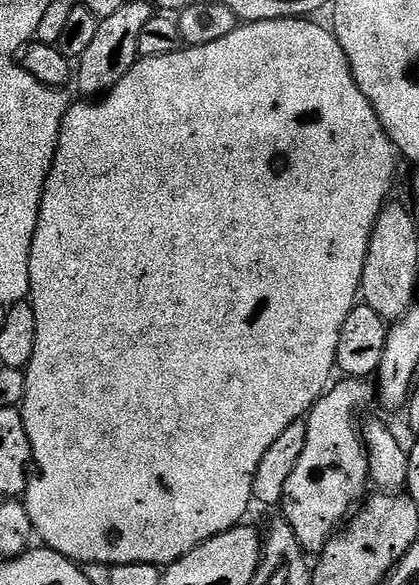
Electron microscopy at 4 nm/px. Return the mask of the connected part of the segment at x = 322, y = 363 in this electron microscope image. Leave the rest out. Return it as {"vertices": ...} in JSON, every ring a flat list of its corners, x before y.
{"vertices":[[284,17,274,21,251,21,238,24,231,35,224,39,215,39,215,43,182,47,171,55,155,55,141,57,119,79,114,89,109,90,100,99,85,99,82,105,70,104,67,115,63,119,63,127,59,135,59,147,55,151,55,159,51,163,51,171,47,175,47,183,43,187,43,199,39,207,39,223,35,227,35,239,31,239,31,279,29,280,28,304,35,311,35,355,31,355,31,363,25,371,25,397,19,406,21,418,27,427,27,439,31,443,33,465,41,474,30,480,28,489,23,494,23,504,33,524,34,534,42,537,44,544,59,555,63,555,82,567,89,565,156,565,168,567,183,555,195,551,203,543,207,543,215,535,226,533,246,520,245,512,249,505,254,504,253,480,255,471,259,471,259,463,263,455,267,455,267,447,291,427,291,423,302,420,312,409,315,402,330,388,329,376,337,369,337,348,339,347,339,331,343,331,343,323,347,323,347,315,351,315,353,306,358,304,363,279,363,263,367,263,367,247,371,243,371,231,385,210,390,200,389,192,393,189,393,176,397,173,399,154,391,143,387,131,379,123,371,103,367,103,367,95,359,91,353,78,353,69,349,66,347,55,343,55,343,47,337,42,337,36,328,28,316,25,313,19]]}

